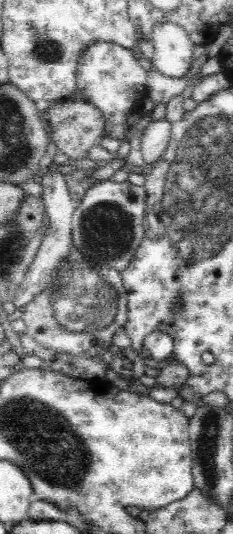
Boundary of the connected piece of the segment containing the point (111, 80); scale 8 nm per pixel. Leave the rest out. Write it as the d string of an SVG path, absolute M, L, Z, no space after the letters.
M98 41L90 45L78 61L78 91L84 92L106 120L104 135L123 139L128 127L126 116L138 112L138 104L147 97L145 83L148 72L140 65L132 50L121 45Z

